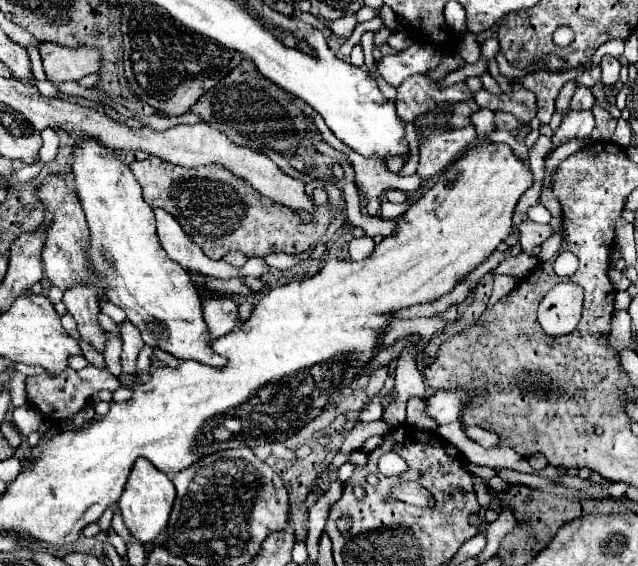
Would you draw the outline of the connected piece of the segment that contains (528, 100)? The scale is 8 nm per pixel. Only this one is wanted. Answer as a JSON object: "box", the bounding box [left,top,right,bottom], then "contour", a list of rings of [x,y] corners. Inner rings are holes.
{"box":[474,80,538,122],"contour":[[[512,80],[512,90],[506,94],[496,96],[482,89],[475,93],[474,100],[481,108],[488,108],[493,112],[502,110],[516,116],[520,122],[530,122],[538,112],[534,92],[526,90],[520,80]]]}

